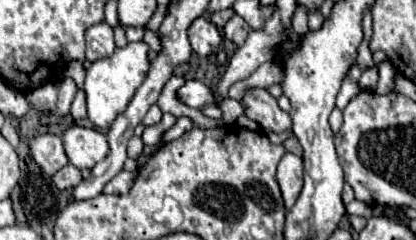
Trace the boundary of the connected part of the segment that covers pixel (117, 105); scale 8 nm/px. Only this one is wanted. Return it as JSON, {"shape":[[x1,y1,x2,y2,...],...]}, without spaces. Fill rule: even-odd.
{"shape":[[129,43,123,49,115,49,113,57,109,59,99,59,91,65,91,69,85,75,85,95,87,95,87,113,89,121,99,127,101,131,107,131,111,123,121,115,129,101,133,99,135,91,143,83,147,71,149,71,149,59,147,59,147,43]]}

